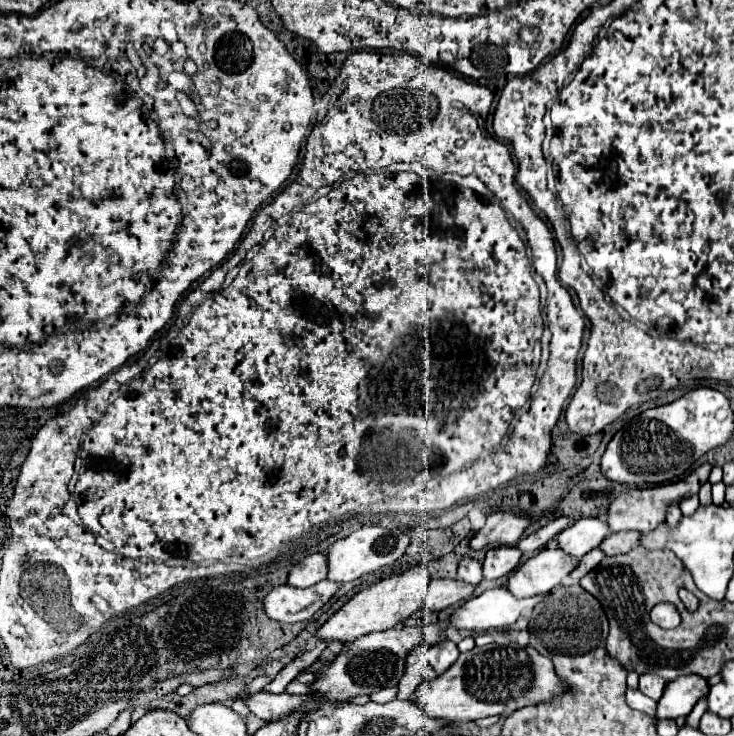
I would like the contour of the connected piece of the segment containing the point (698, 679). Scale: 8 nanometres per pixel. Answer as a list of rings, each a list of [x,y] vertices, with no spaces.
[[[682,676],[666,684],[662,698],[658,700],[656,718],[680,718],[688,716],[694,704],[708,692],[708,682],[702,676]]]

